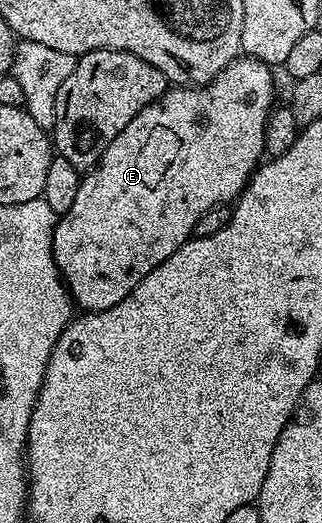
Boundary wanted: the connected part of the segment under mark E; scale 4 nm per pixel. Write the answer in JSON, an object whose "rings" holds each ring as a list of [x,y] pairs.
{"rings":[[[243,55],[230,61],[224,67],[222,76],[224,78],[232,77],[235,80],[229,82],[224,89],[222,89],[223,79],[219,77],[202,87],[168,88],[167,92],[162,93],[156,101],[149,103],[137,116],[129,119],[129,123],[119,132],[117,139],[113,139],[113,143],[109,143],[109,147],[105,147],[105,151],[99,156],[99,162],[92,169],[88,169],[82,174],[77,187],[77,200],[74,201],[73,207],[69,207],[69,211],[65,211],[56,220],[55,234],[53,235],[55,265],[59,269],[64,285],[67,286],[72,302],[78,308],[80,305],[80,310],[96,313],[121,303],[121,299],[125,299],[129,295],[129,291],[133,291],[133,287],[137,287],[137,283],[141,283],[141,279],[145,279],[145,275],[149,275],[149,271],[153,271],[161,263],[165,263],[165,259],[169,259],[169,255],[173,255],[173,251],[177,251],[187,241],[191,240],[197,219],[201,219],[201,215],[205,215],[205,211],[209,211],[218,205],[227,205],[234,202],[239,194],[243,192],[247,182],[251,180],[251,176],[259,168],[261,158],[264,156],[265,127],[276,101],[273,82],[255,81],[252,85],[246,85],[245,82],[239,80],[242,77],[263,77],[266,73],[269,73],[269,69],[262,61],[256,61],[253,57]]]}

